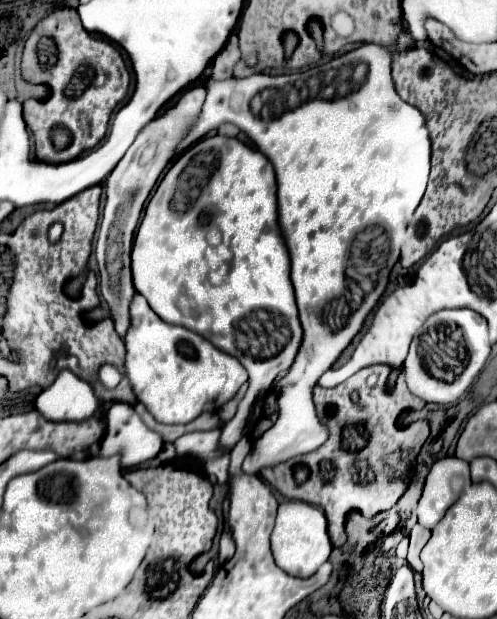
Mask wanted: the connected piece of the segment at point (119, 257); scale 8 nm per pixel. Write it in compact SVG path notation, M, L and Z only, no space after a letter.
M231 34L225 48L215 56L211 64L211 74L187 88L179 100L167 108L163 114L153 118L135 138L131 148L125 152L125 156L119 160L119 164L113 168L113 172L105 180L105 194L107 194L107 204L105 204L105 216L99 228L97 244L95 244L95 256L99 262L99 288L100 295L111 308L113 322L117 334L123 338L127 328L129 328L129 302L135 294L133 282L131 282L131 244L133 244L133 234L137 228L137 222L141 218L145 200L149 198L153 186L157 184L159 176L167 168L167 164L175 158L177 146L183 142L183 138L189 134L193 122L197 120L197 114L201 112L201 106L207 96L207 82L209 80L221 80L221 78L231 78L233 76L233 66L239 60L239 46L237 46L237 36Z

